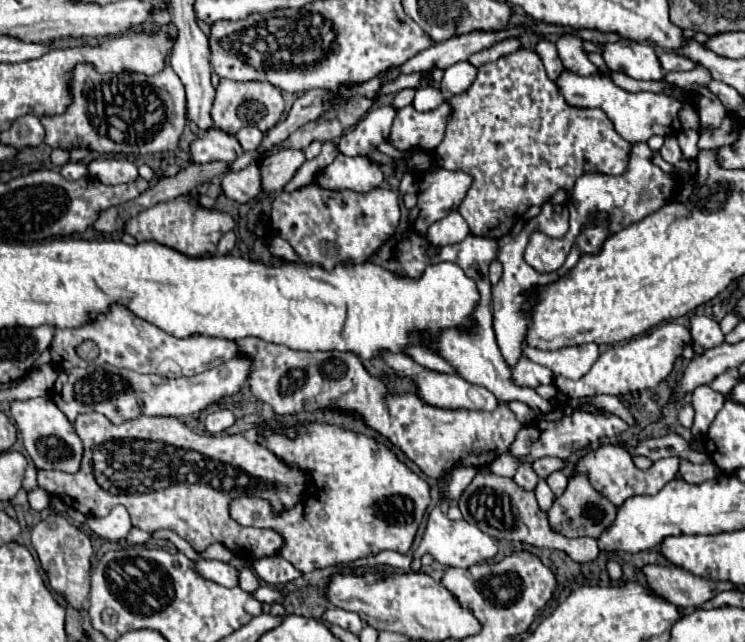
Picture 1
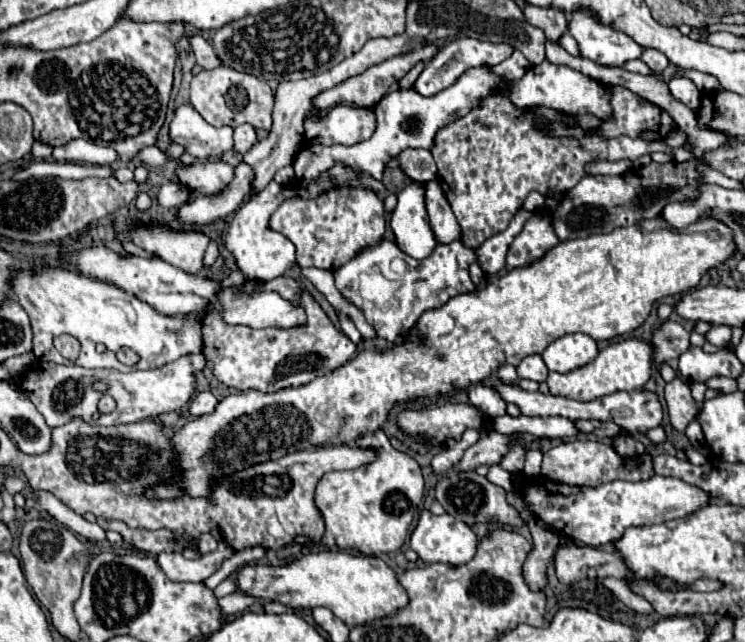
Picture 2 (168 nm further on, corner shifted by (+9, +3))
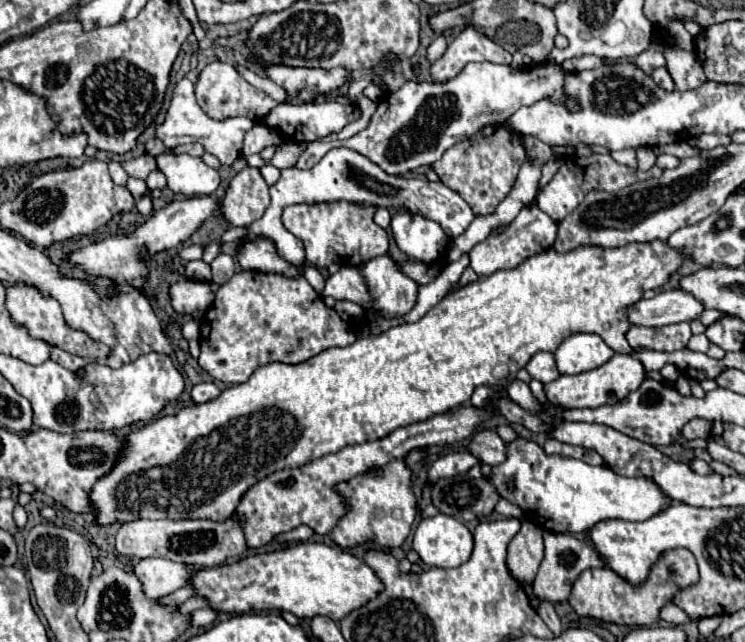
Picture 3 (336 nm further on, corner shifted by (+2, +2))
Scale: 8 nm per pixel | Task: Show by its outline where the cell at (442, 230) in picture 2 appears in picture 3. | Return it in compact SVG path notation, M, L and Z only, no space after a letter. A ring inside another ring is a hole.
M331 148L313 168L285 168L281 170L279 180L271 186L271 204L265 210L263 218L255 220L249 226L249 238L253 236L267 236L275 242L277 252L295 266L305 262L305 250L299 238L289 236L287 228L281 222L281 212L291 204L317 204L317 202L353 202L359 206L375 206L375 208L403 208L411 214L425 216L435 220L443 232L451 238L463 234L467 226L473 222L473 210L469 204L453 190L449 190L443 182L421 182L421 180L407 180L403 176L391 176L373 164L363 154L349 150L349 148Z

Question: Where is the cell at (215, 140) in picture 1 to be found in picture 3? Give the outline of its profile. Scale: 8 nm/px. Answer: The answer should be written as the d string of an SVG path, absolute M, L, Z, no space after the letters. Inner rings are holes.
M183 76L183 78L177 78L177 82L173 86L171 104L169 104L169 108L165 112L165 120L155 128L155 138L165 142L165 146L169 146L169 148L175 148L175 146L183 144L183 140L195 140L195 142L203 144L209 154L217 156L221 160L221 164L229 166L241 156L243 136L253 126L255 126L255 122L249 120L249 118L243 118L243 116L225 118L225 120L213 120L207 114L203 114L201 108L197 106L197 102L195 102L193 82L187 76Z

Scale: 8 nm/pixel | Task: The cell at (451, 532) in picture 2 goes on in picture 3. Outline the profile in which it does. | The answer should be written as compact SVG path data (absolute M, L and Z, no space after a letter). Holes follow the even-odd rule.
M437 514L421 520L413 534L413 550L427 566L455 568L469 560L473 552L473 534L463 522Z

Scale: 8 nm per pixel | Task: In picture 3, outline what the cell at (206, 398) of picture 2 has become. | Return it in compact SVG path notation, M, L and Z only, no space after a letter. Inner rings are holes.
M199 382L193 386L191 390L191 398L193 402L197 404L203 404L203 402L209 402L209 400L215 400L219 396L219 388L213 384L213 382Z

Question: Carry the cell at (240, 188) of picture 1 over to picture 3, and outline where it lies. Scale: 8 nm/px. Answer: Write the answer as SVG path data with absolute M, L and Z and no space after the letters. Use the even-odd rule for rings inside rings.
M165 152L159 154L155 160L157 168L167 178L167 186L175 194L183 194L187 198L209 196L217 190L221 182L219 172L209 168L201 158L193 158L189 154Z

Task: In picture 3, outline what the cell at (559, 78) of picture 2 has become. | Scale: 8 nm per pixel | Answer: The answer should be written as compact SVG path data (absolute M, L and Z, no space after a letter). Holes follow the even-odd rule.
M469 62L453 80L443 84L409 80L397 92L389 92L381 98L369 128L347 140L311 142L301 154L297 168L313 168L321 156L335 146L347 146L367 156L387 174L405 174L419 166L431 166L453 144L473 136L483 126L501 124L517 108L533 104L533 100L549 96L551 100L569 104L569 108L577 108L577 102L565 98L561 92L565 76L567 70L559 64L537 64L515 70L491 62Z

